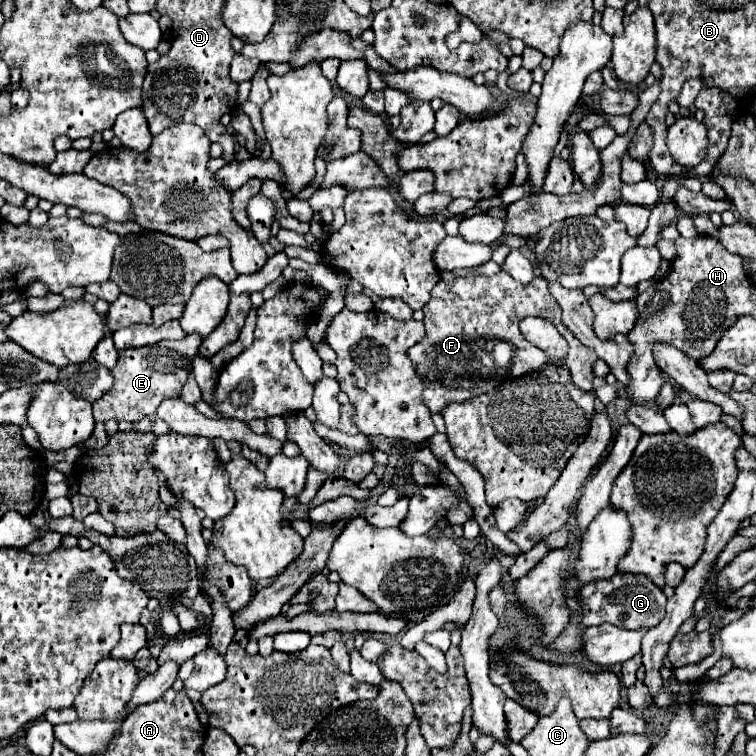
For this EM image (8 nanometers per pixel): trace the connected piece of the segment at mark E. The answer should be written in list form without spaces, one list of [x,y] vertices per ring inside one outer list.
[[[186,335],[180,341],[160,341],[156,345],[138,347],[138,349],[122,349],[116,367],[110,371],[114,377],[112,389],[104,393],[98,401],[92,403],[96,421],[138,421],[146,415],[156,413],[156,405],[164,399],[180,397],[180,391],[188,379],[188,369],[192,357],[196,357],[196,349],[200,347],[202,337]]]

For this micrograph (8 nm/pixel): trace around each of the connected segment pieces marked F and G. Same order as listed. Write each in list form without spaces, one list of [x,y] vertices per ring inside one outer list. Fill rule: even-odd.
[[[504,271],[492,277],[468,275],[458,277],[456,285],[450,289],[440,281],[432,289],[432,297],[422,311],[428,333],[424,341],[416,343],[410,349],[408,355],[412,361],[416,361],[416,371],[420,377],[424,377],[424,401],[428,401],[432,413],[442,413],[450,403],[468,401],[490,391],[494,385],[508,377],[522,377],[550,363],[552,357],[532,343],[524,341],[518,327],[522,319],[536,315],[552,321],[560,335],[568,341],[568,353],[558,361],[568,365],[572,383],[576,383],[580,389],[592,391],[592,381],[596,377],[592,365],[598,357],[592,353],[592,349],[584,347],[562,323],[562,307],[552,297],[548,281],[542,277],[528,285],[520,285]]]
[[[620,571],[608,579],[590,581],[586,587],[582,587],[580,601],[584,605],[582,623],[586,627],[600,623],[612,623],[622,629],[654,627],[658,621],[662,621],[666,609],[666,595],[662,593],[660,587],[652,585],[648,577],[634,573],[620,573]]]

